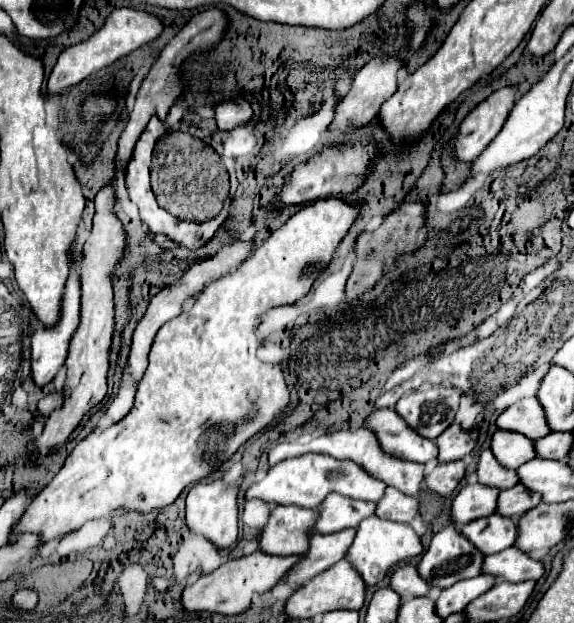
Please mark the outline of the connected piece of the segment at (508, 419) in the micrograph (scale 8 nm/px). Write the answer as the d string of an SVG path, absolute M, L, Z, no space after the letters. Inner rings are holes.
M524 397L510 405L504 413L500 413L496 425L502 431L522 433L530 441L536 441L550 433L548 425L544 423L544 411L536 397Z

